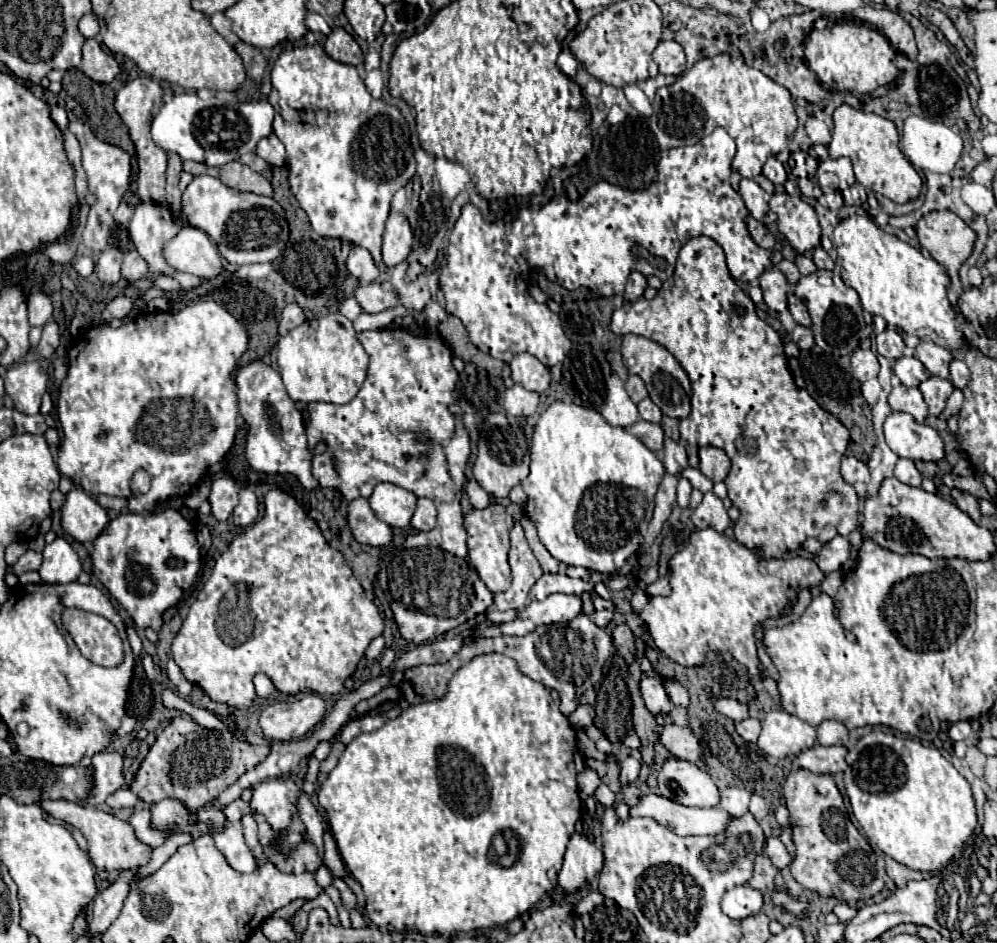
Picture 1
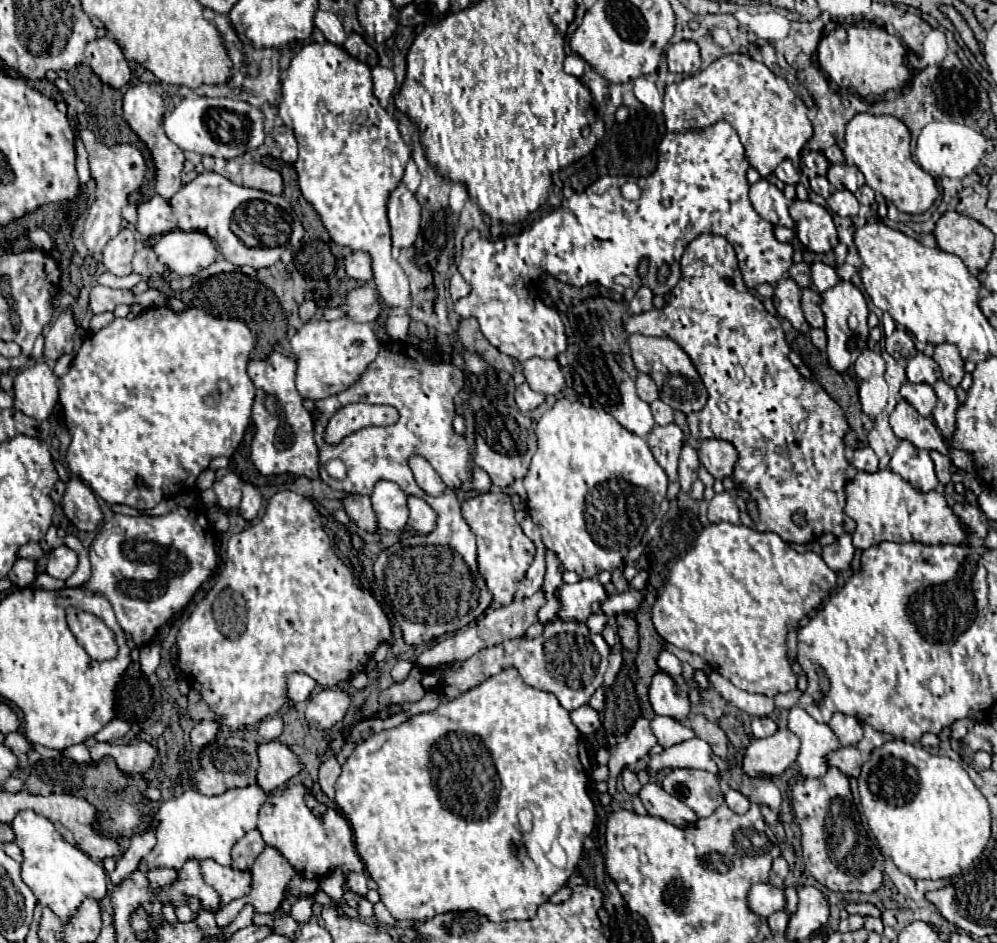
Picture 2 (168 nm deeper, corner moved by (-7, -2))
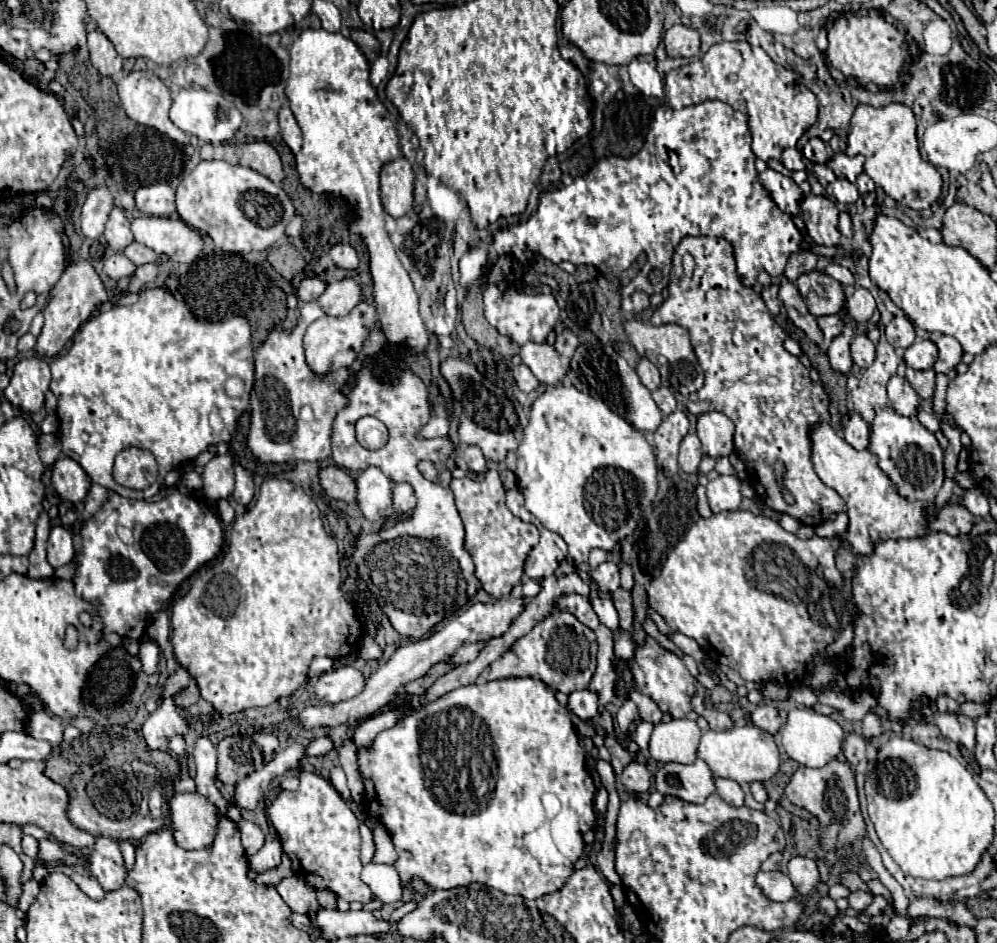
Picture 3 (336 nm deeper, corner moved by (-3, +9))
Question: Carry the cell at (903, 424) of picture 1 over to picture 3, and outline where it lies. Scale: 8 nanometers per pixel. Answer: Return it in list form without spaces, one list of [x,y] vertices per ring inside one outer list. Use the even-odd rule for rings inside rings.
[[[894,375],[888,381],[888,399],[890,399],[892,407],[896,409],[896,413],[902,413],[904,417],[916,417],[918,415],[920,397],[916,395],[916,391],[910,387],[910,383],[904,377]]]

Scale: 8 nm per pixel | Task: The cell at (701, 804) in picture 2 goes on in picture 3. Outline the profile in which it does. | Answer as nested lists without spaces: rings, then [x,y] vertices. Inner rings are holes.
[[[696,759],[692,765],[662,765],[654,777],[654,785],[662,795],[674,795],[688,803],[704,803],[716,791],[714,775],[702,759]]]

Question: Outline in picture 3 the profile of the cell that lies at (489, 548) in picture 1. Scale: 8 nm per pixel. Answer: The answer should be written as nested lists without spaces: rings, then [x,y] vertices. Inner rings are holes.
[[[486,471],[482,481],[452,479],[450,489],[456,497],[456,507],[466,529],[466,549],[474,559],[476,577],[486,593],[494,599],[506,597],[520,581],[528,551],[538,543],[538,529],[514,517],[504,503],[504,487],[496,471]]]

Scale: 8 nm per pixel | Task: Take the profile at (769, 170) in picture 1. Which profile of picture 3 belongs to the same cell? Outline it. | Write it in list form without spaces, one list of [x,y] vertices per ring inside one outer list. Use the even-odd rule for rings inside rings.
[[[796,147],[785,149],[781,156],[781,162],[790,171],[806,169],[803,162],[803,154]]]

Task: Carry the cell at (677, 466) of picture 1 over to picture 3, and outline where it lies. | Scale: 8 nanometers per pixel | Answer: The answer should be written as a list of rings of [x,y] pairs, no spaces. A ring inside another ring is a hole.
[[[688,433],[684,439],[682,439],[682,445],[680,445],[680,457],[678,457],[678,465],[684,473],[696,473],[698,465],[700,465],[700,459],[702,459],[702,451],[700,451],[700,441],[694,433]]]

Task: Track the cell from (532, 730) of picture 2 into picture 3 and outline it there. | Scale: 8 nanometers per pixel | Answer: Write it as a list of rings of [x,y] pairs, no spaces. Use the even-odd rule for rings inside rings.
[[[500,679],[500,681],[458,687],[450,693],[442,695],[434,703],[424,705],[420,711],[414,711],[408,717],[400,719],[394,727],[380,731],[370,747],[358,747],[356,759],[358,759],[360,777],[364,781],[364,807],[368,813],[372,813],[374,817],[378,817],[382,821],[382,825],[386,827],[386,831],[394,843],[394,849],[398,853],[394,869],[398,871],[404,889],[412,889],[410,883],[416,879],[424,881],[430,891],[454,889],[454,887],[466,887],[470,883],[480,883],[480,885],[498,889],[506,895],[538,899],[542,895],[558,891],[564,885],[564,881],[570,877],[570,873],[574,871],[574,863],[578,861],[578,857],[584,851],[582,833],[592,829],[592,825],[596,821],[596,813],[594,813],[596,787],[592,783],[592,777],[586,771],[584,749],[580,747],[576,729],[574,729],[572,721],[568,719],[566,709],[558,703],[556,693],[538,679]],[[480,723],[486,723],[486,727],[490,731],[488,739],[492,737],[492,743],[496,745],[496,753],[494,753],[494,761],[496,761],[496,769],[498,769],[496,775],[492,775],[492,765],[486,763],[484,751],[480,751]]]

